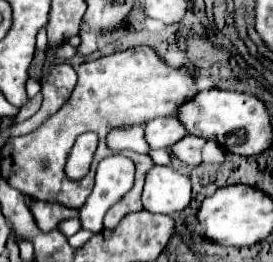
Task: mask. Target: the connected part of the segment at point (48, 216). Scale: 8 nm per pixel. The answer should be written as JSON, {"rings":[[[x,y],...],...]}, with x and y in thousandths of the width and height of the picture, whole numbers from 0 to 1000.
{"rings":[[[128,767],[121,790],[114,790],[114,813],[121,813],[121,828],[136,844],[136,866],[150,882],[187,882],[223,844],[289,828],[282,798],[253,798],[253,790],[216,782],[216,775],[165,775],[165,767]]]}

